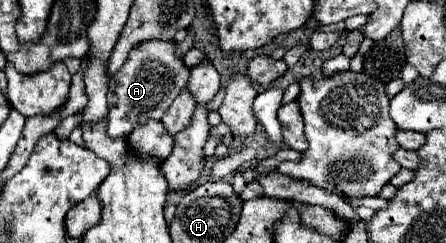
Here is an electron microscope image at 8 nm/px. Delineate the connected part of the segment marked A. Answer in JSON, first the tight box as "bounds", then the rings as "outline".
{"bounds":[106,39,190,139],"outline":[[[148,39],[140,45],[132,47],[124,65],[114,73],[110,89],[108,89],[108,125],[106,133],[112,139],[128,137],[138,125],[146,121],[160,121],[172,101],[180,95],[186,87],[190,77],[190,69],[186,67],[184,59],[176,55],[176,41],[162,41],[162,39]]]}

